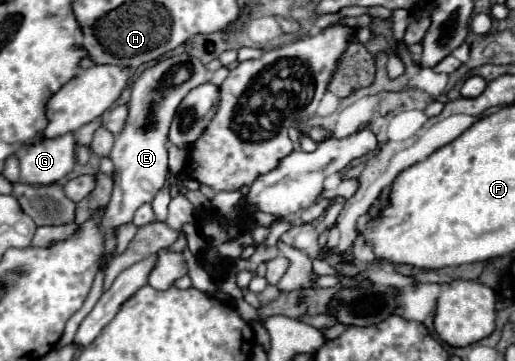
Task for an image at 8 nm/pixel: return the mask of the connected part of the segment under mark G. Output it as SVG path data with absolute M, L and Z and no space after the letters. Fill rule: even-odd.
M73 133L43 139L39 137L21 153L21 181L27 185L51 185L63 179L75 165Z

